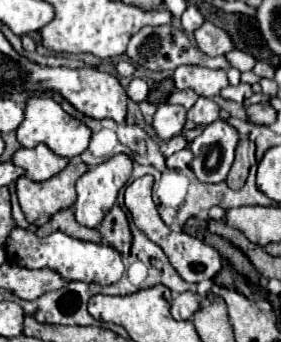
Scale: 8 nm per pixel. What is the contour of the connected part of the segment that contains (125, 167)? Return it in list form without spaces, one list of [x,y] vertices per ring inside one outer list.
[[[114,155],[102,165],[88,169],[78,181],[78,199],[74,203],[76,221],[84,227],[96,227],[106,211],[116,203],[118,191],[126,185],[132,173],[132,159],[128,155]]]

